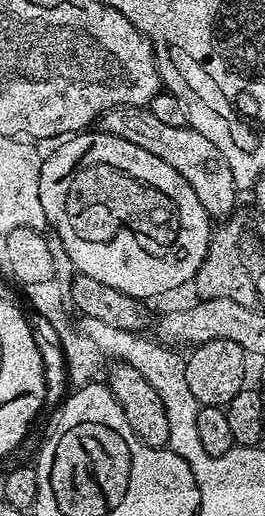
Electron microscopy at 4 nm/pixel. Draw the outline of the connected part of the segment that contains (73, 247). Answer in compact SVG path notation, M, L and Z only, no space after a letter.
M81 131L61 140L57 145L60 146L52 154L44 157L44 166L40 176L40 198L42 199L42 211L46 211L48 224L53 230L56 228L56 233L60 236L60 241L64 244L64 249L68 252L73 267L76 268L75 272L90 275L90 279L99 279L101 283L106 283L110 287L118 287L118 291L126 295L141 299L160 297L163 293L170 292L171 289L182 288L187 281L189 284L195 278L198 267L202 267L206 259L208 243L212 240L214 232L213 222L202 207L202 203L198 203L198 195L194 195L194 187L190 187L190 183L186 183L186 179L182 179L182 175L178 175L178 171L174 171L170 163L162 163L158 155L150 155L150 151L142 151L142 147L134 147L134 143L126 139L118 139L109 133Z

